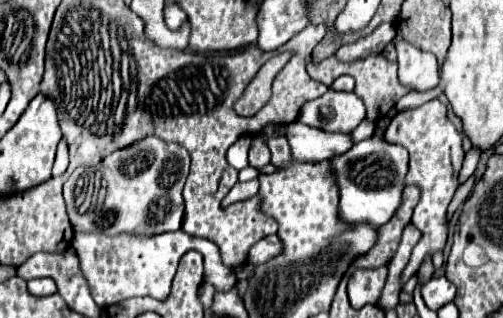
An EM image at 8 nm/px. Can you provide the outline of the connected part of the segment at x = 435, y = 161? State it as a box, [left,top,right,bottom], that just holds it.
[385,98,463,282]

